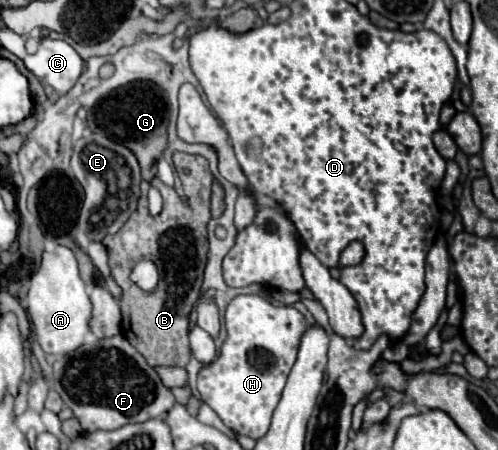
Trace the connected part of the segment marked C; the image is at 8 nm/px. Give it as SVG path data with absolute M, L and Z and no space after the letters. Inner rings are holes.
M44 38L36 54L26 54L26 58L20 60L36 78L50 84L58 94L66 94L84 68L84 60L68 42L52 38Z

